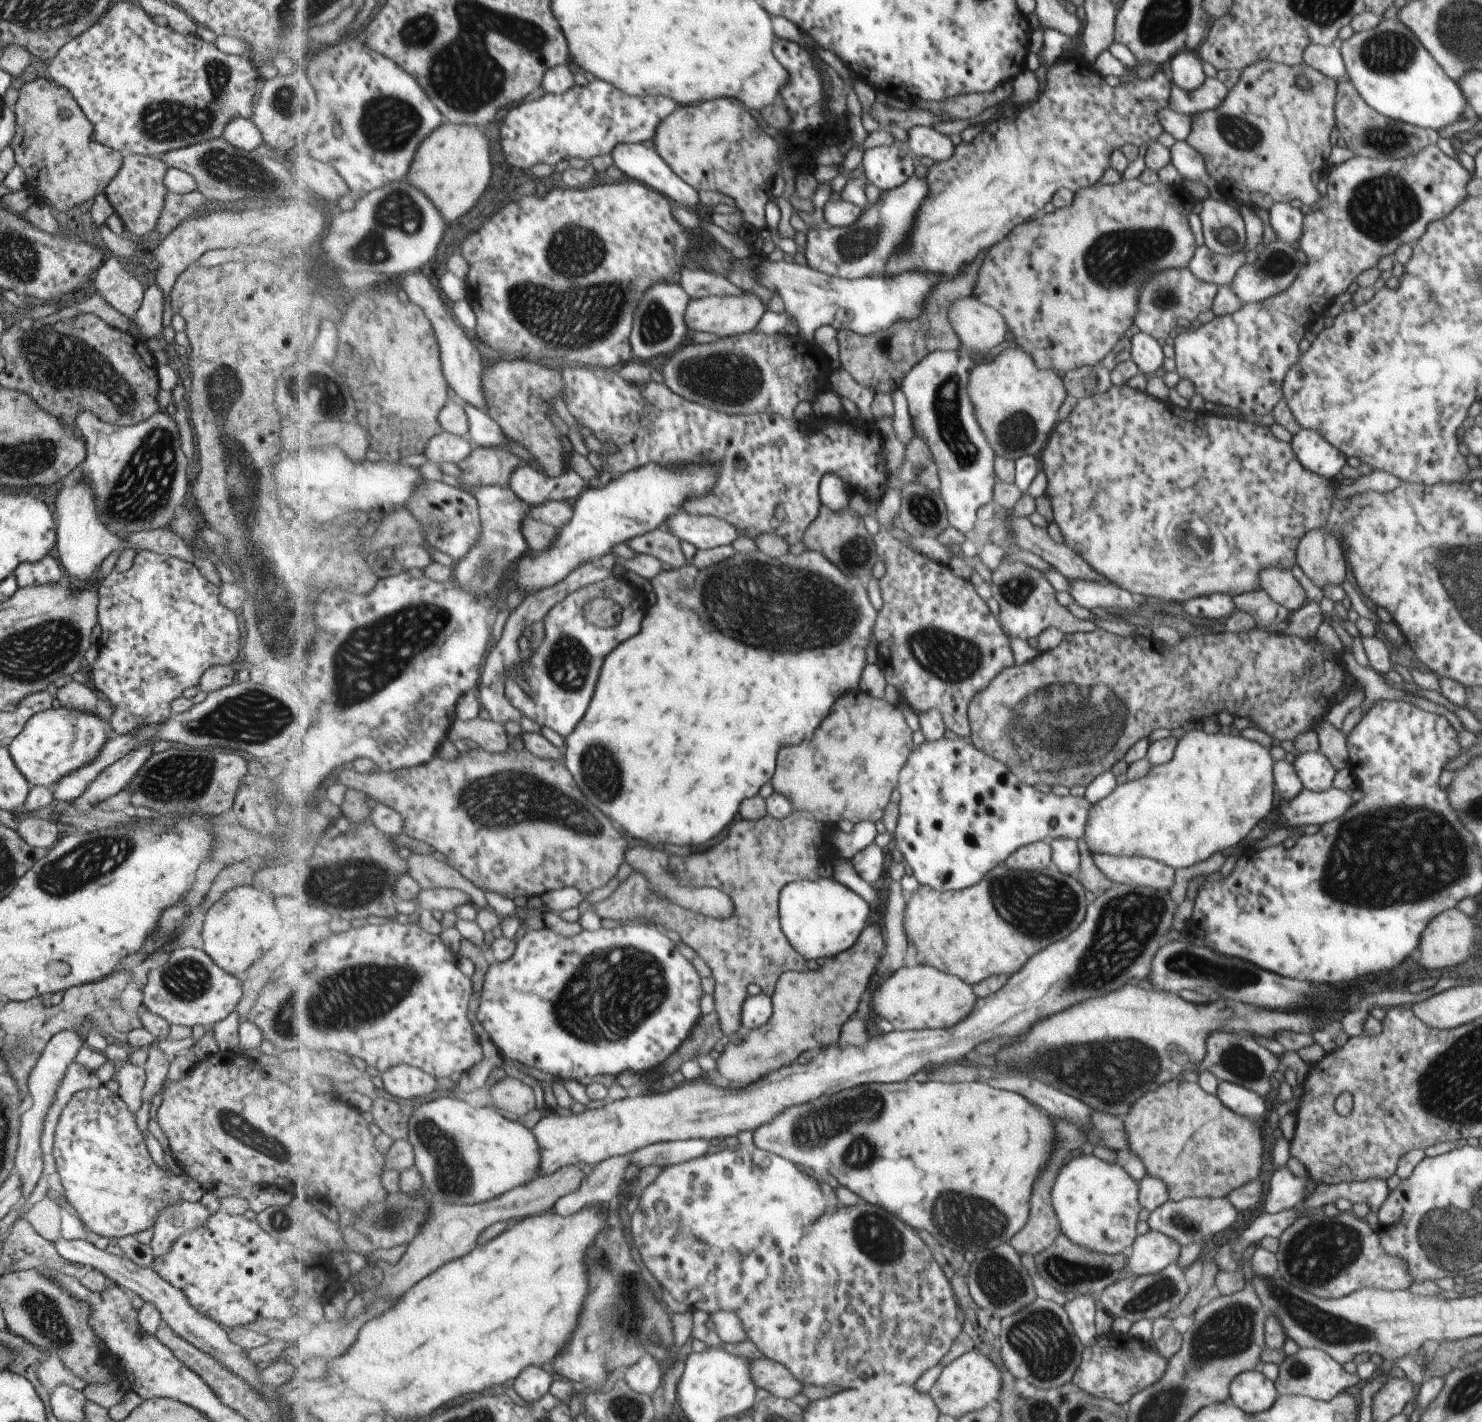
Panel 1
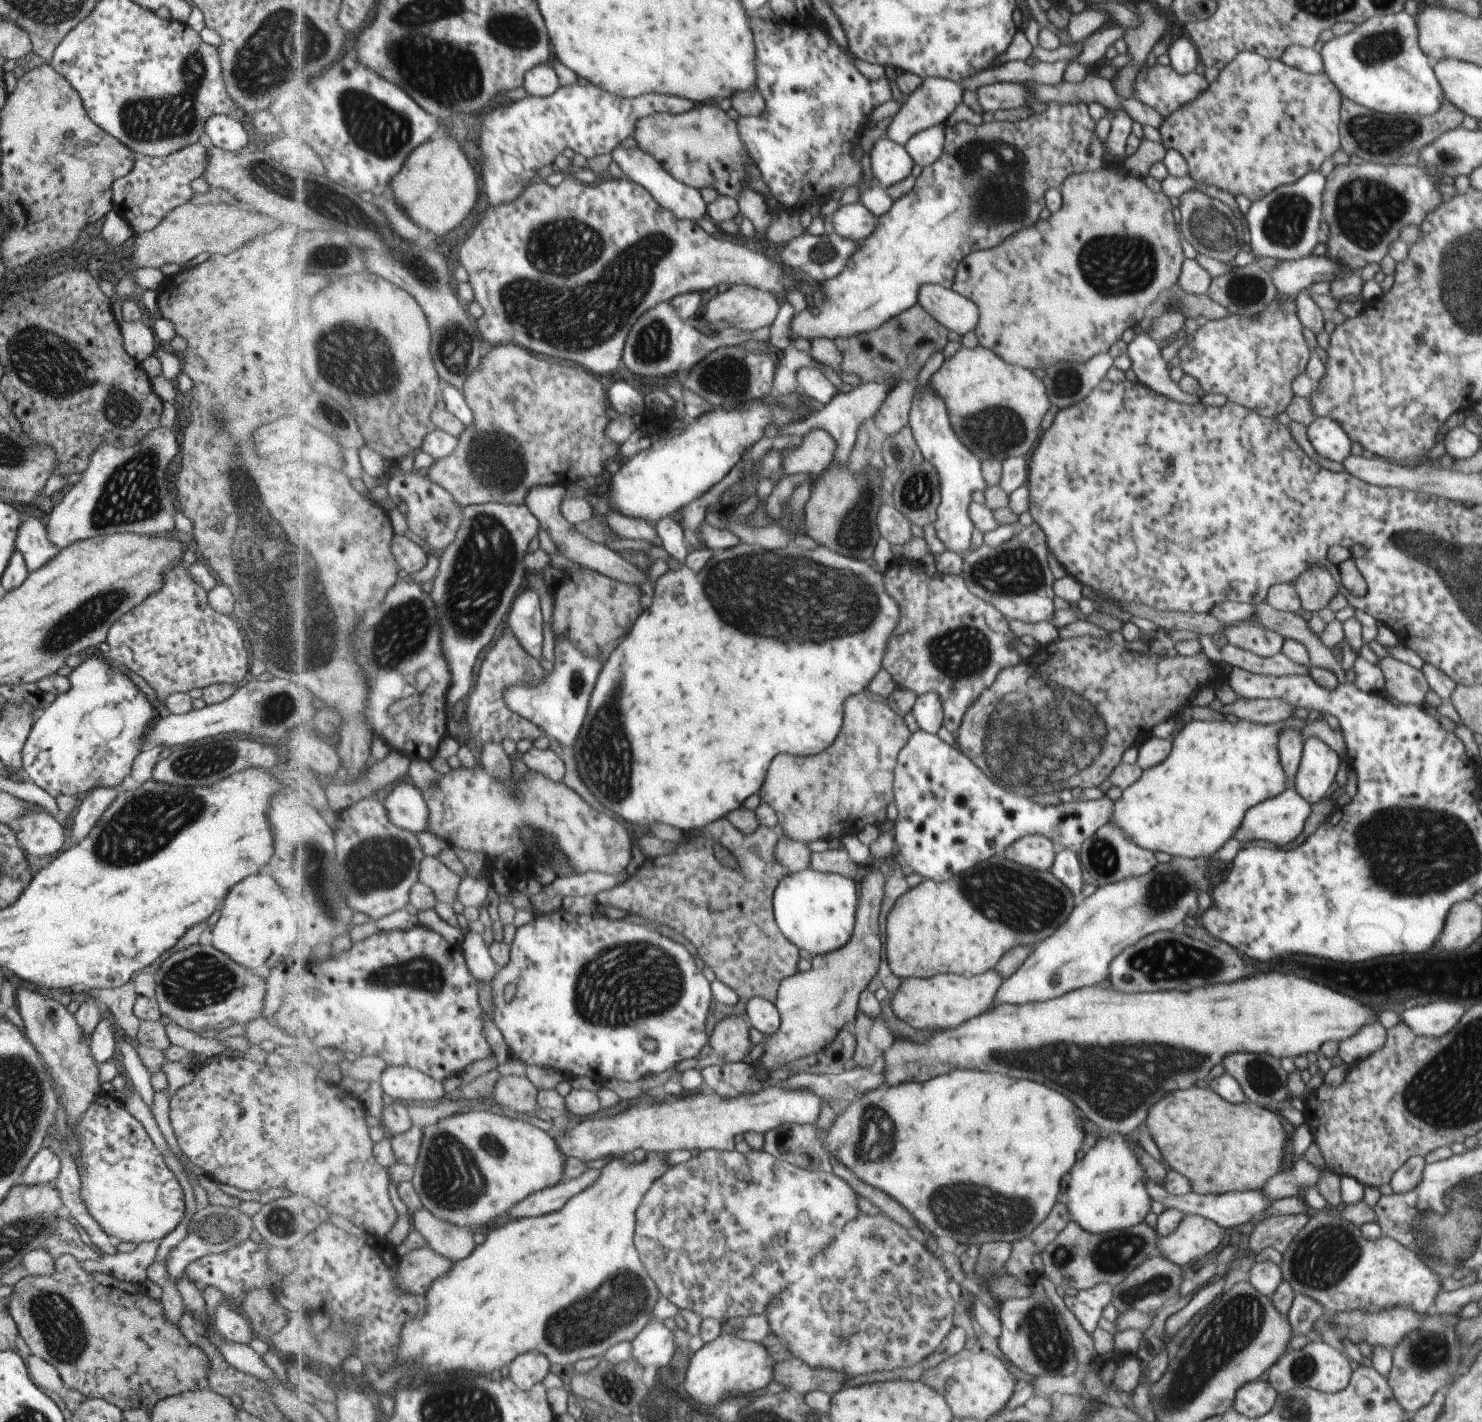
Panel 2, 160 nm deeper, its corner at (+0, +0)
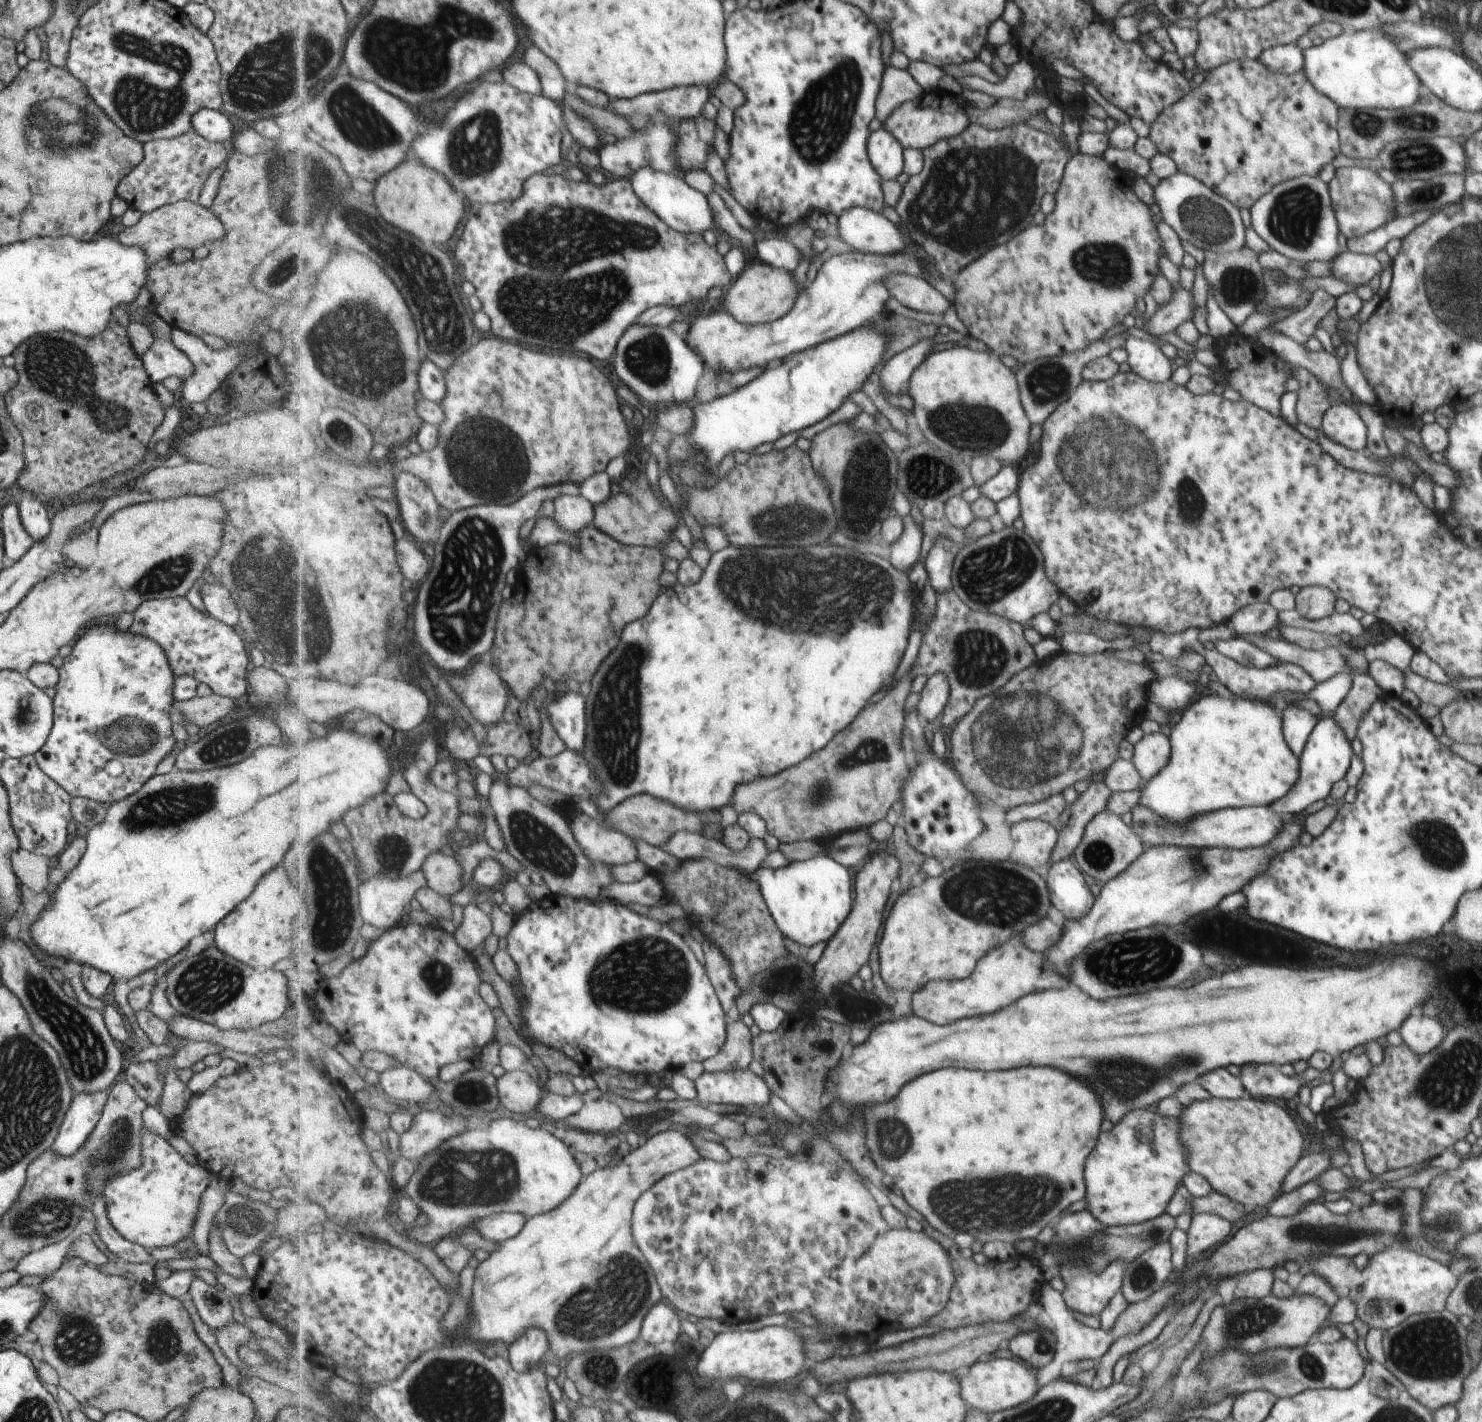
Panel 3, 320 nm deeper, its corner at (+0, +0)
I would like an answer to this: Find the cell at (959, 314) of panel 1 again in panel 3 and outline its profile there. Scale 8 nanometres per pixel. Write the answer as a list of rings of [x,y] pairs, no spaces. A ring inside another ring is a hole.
[[[890,274],[884,280],[884,285],[900,304],[913,310],[934,316],[936,312],[945,312],[951,306],[949,299],[927,280],[912,274]]]

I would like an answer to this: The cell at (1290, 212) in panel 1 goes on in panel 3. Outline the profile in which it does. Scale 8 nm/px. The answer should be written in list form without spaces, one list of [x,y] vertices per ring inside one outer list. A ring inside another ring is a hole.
[[[1301,175],[1275,185],[1249,208],[1250,227],[1270,249],[1303,262],[1331,261],[1338,253],[1338,226],[1330,205],[1328,186],[1317,176]]]

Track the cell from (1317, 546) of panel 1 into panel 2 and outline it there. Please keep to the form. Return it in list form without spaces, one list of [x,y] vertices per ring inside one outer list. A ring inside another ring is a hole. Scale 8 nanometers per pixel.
[[[1320,564],[1304,570],[1293,585],[1305,616],[1329,606],[1337,594],[1337,582]]]

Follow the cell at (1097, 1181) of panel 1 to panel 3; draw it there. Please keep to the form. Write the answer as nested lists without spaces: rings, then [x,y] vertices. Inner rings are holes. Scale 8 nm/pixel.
[[[1130,1110],[1107,1132],[1102,1132],[1094,1150],[1088,1155],[1084,1167],[1087,1194],[1087,1210],[1106,1227],[1132,1225],[1157,1218],[1165,1212],[1165,1206],[1190,1170],[1186,1146],[1180,1139],[1180,1120],[1177,1116],[1160,1116],[1157,1111]]]

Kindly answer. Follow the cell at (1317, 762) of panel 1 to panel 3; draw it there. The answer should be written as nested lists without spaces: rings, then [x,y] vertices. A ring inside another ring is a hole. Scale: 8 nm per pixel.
[[[1323,714],[1307,735],[1299,758],[1299,778],[1286,796],[1281,800],[1274,800],[1264,806],[1265,809],[1280,815],[1295,815],[1307,809],[1312,809],[1319,801],[1332,795],[1333,786],[1343,778],[1343,774],[1349,768],[1351,762],[1351,748],[1347,737],[1343,734],[1341,727],[1334,721],[1331,714]]]

